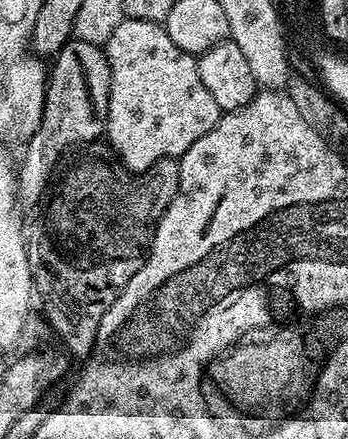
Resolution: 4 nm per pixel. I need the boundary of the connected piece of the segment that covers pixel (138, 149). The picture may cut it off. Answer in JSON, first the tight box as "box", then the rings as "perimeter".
{"box":[105,17,221,171],"perimeter":[[[124,17],[121,25],[113,29],[113,37],[109,37],[105,50],[111,70],[105,139],[111,142],[110,150],[128,171],[148,171],[157,161],[184,155],[189,145],[197,141],[197,137],[205,137],[205,133],[217,125],[221,112],[217,101],[213,101],[213,96],[209,94],[209,89],[205,89],[201,73],[197,73],[196,56],[173,45],[173,37],[169,37],[163,23]]]}

